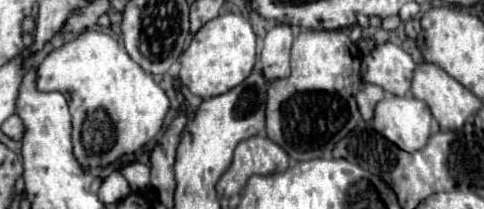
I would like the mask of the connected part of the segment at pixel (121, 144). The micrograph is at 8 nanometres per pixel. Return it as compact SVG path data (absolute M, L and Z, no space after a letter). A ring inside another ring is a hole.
M92 30L82 32L78 38L64 44L62 48L50 52L44 58L44 62L38 66L38 90L46 90L46 92L48 90L60 90L70 98L70 112L72 112L72 120L76 122L76 150L74 150L74 156L80 162L82 170L86 170L86 172L92 172L96 168L106 168L112 162L116 162L118 158L140 150L144 144L148 144L160 132L160 128L164 124L164 118L170 110L170 100L168 100L166 92L154 82L154 78L150 74L146 74L128 56L124 46L120 42L116 42L110 34L92 32ZM100 106L112 116L112 120L116 124L116 144L110 152L104 154L104 158L94 156L94 154L96 154L96 150L108 150L108 146L112 146L112 122L108 122L108 114L104 114L104 110L96 110ZM82 120L84 120L84 134L82 134L84 146L88 146L88 150L92 150L94 154L86 154L84 148L82 148L82 142L80 142Z

